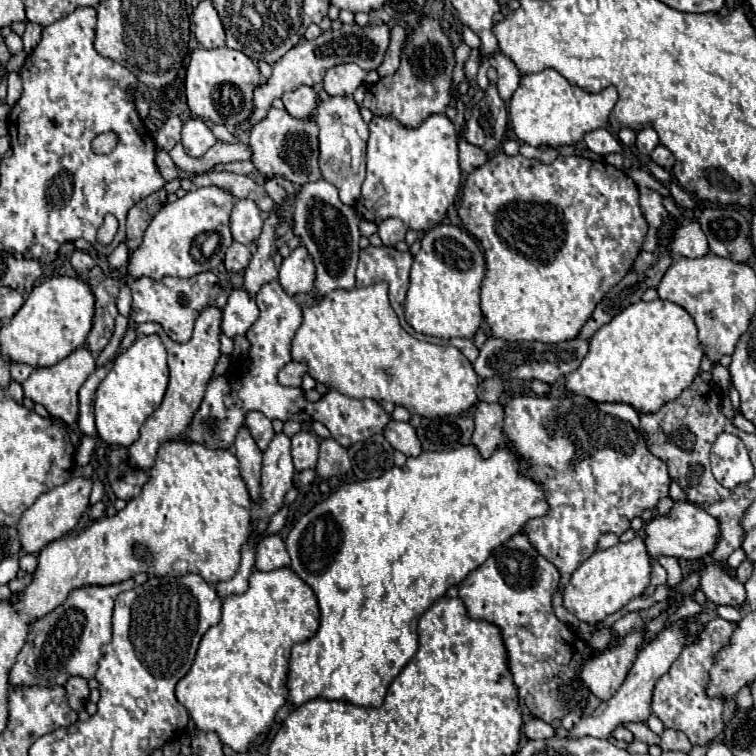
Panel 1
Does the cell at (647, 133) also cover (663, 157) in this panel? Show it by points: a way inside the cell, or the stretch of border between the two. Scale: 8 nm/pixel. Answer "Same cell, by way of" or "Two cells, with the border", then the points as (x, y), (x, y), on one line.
Two cells, with the border (650, 158), (652, 152), (654, 151), (654, 148), (656, 148), (656, 146), (658, 146), (659, 143)

